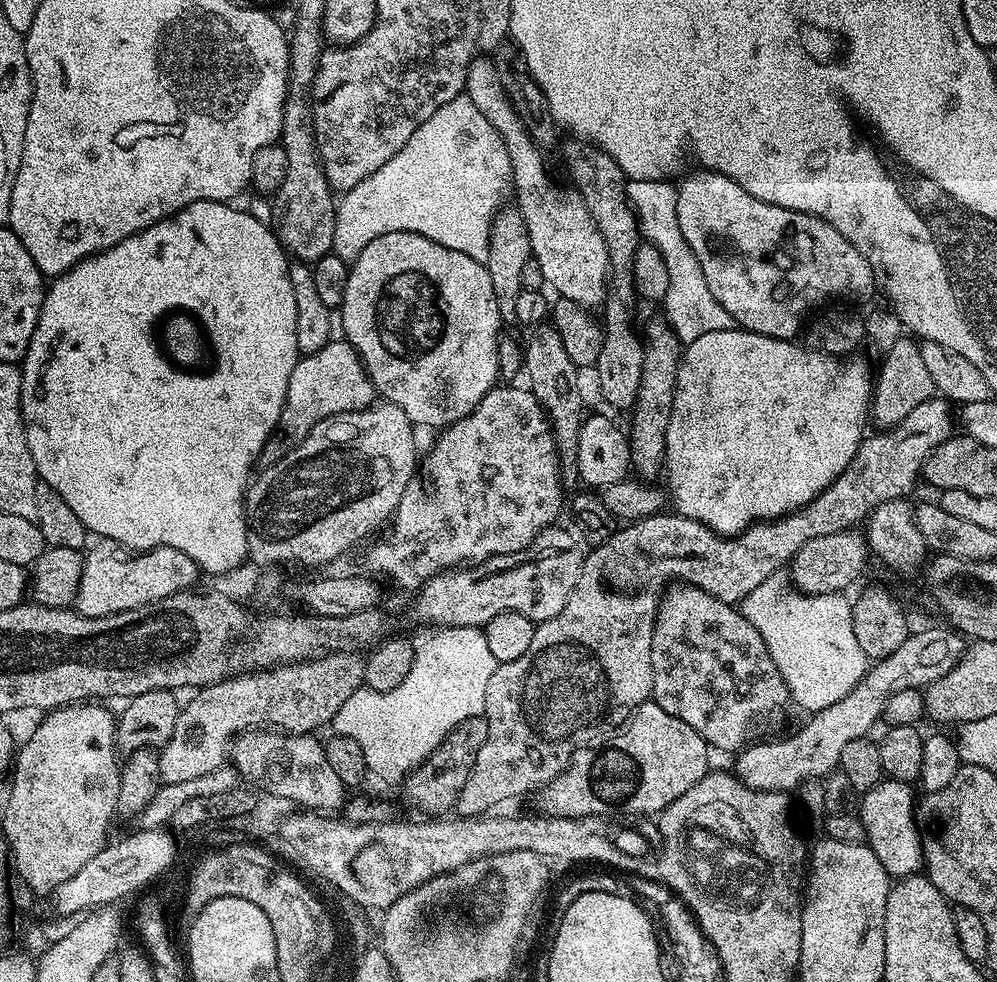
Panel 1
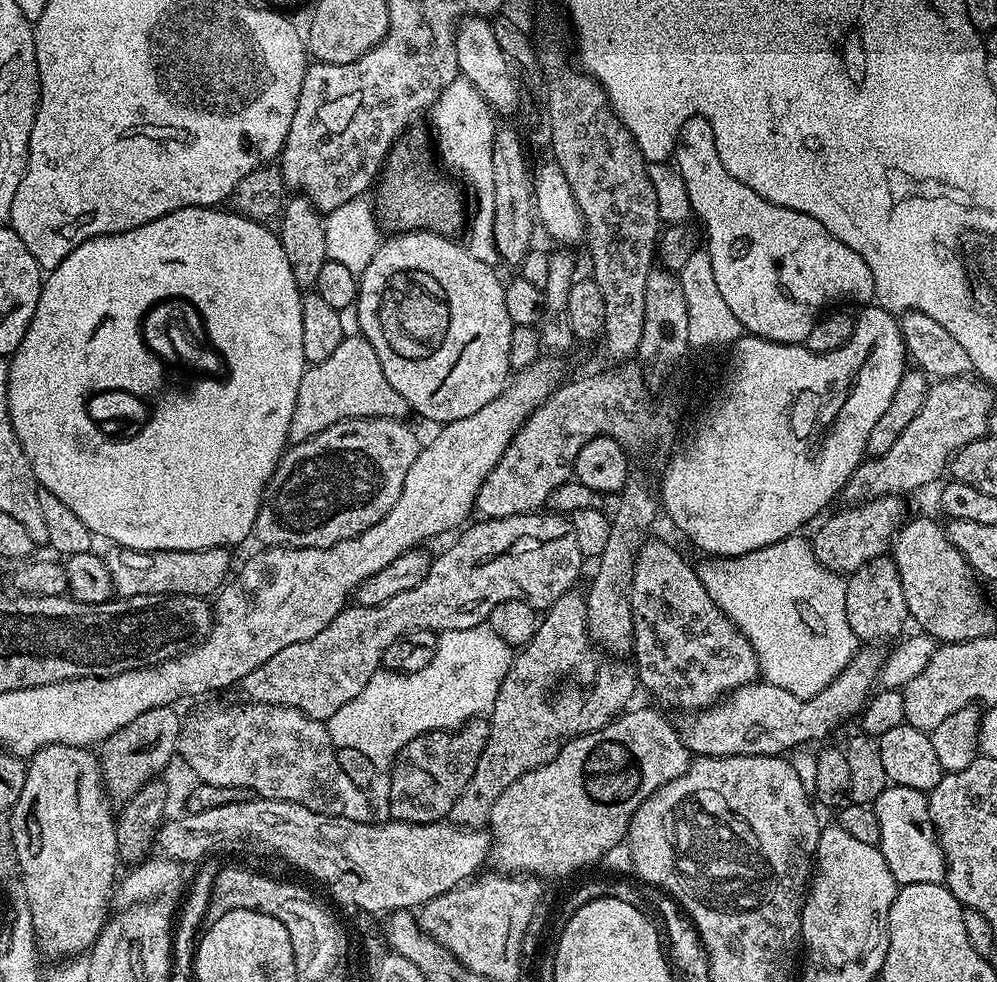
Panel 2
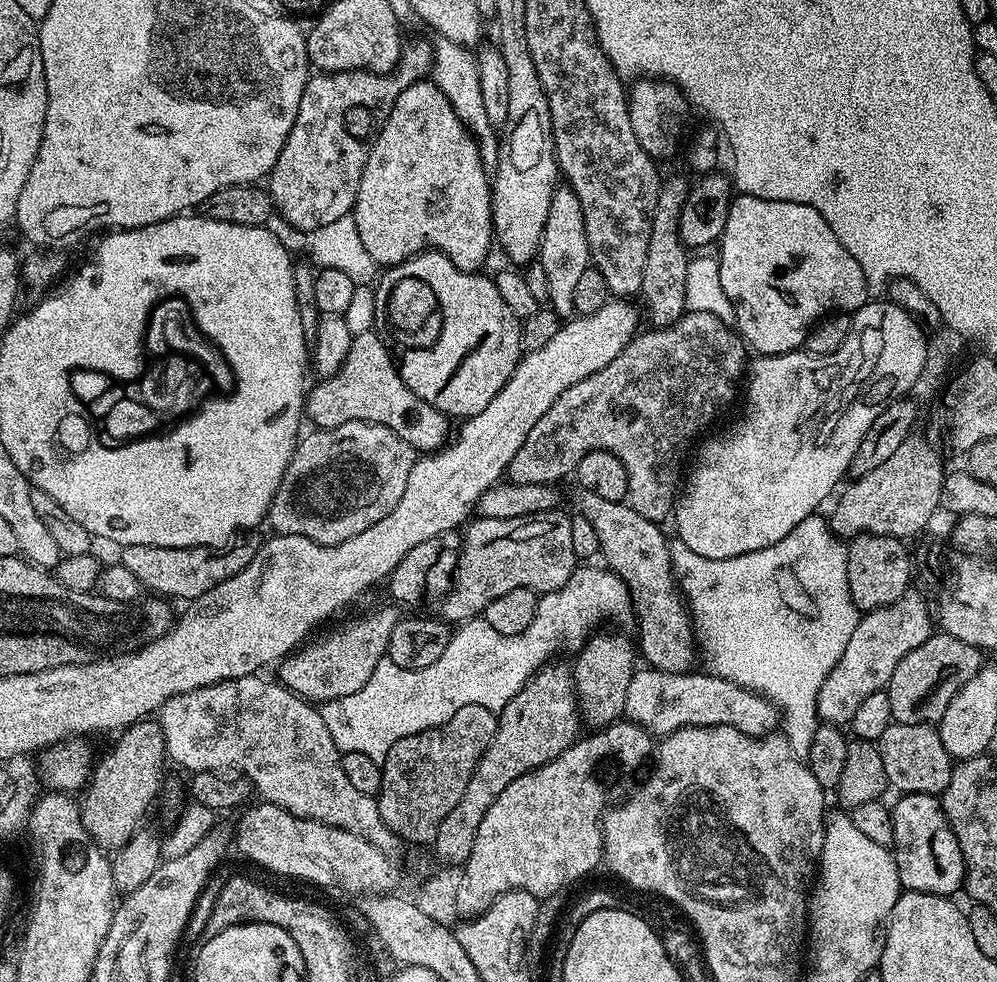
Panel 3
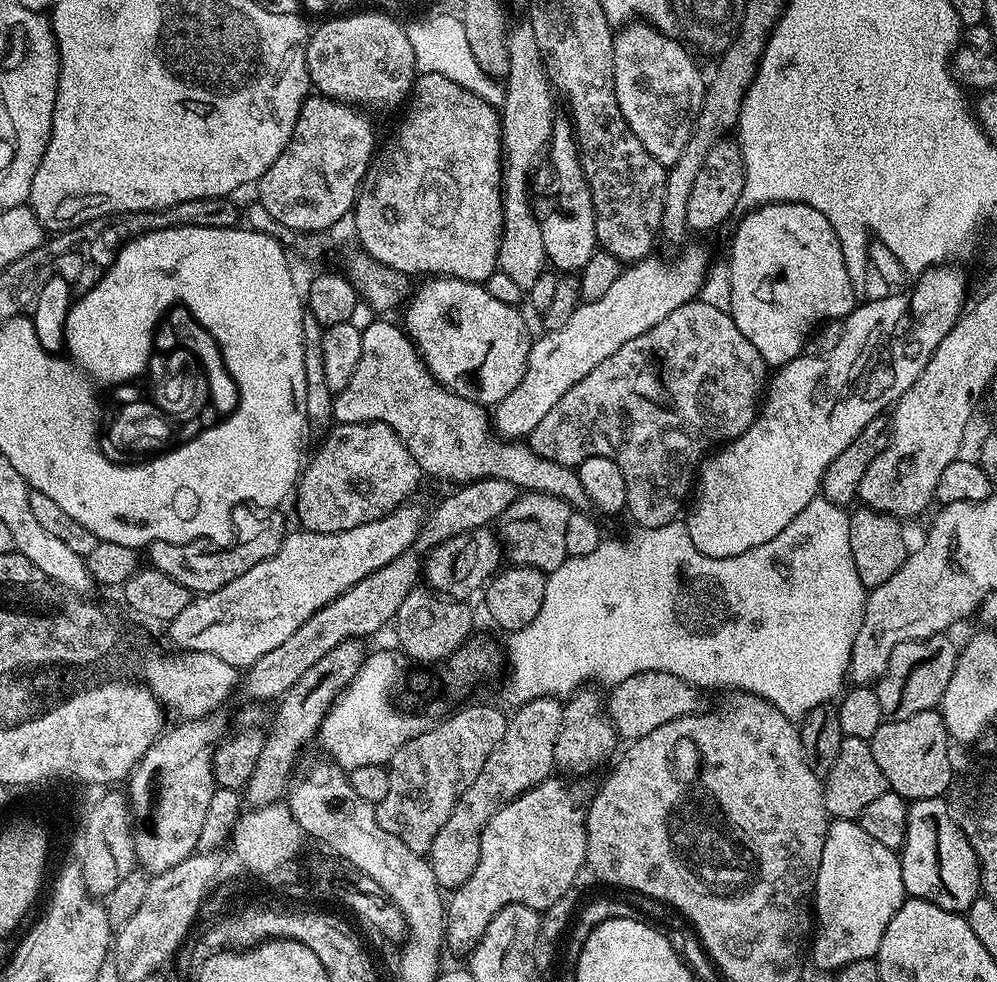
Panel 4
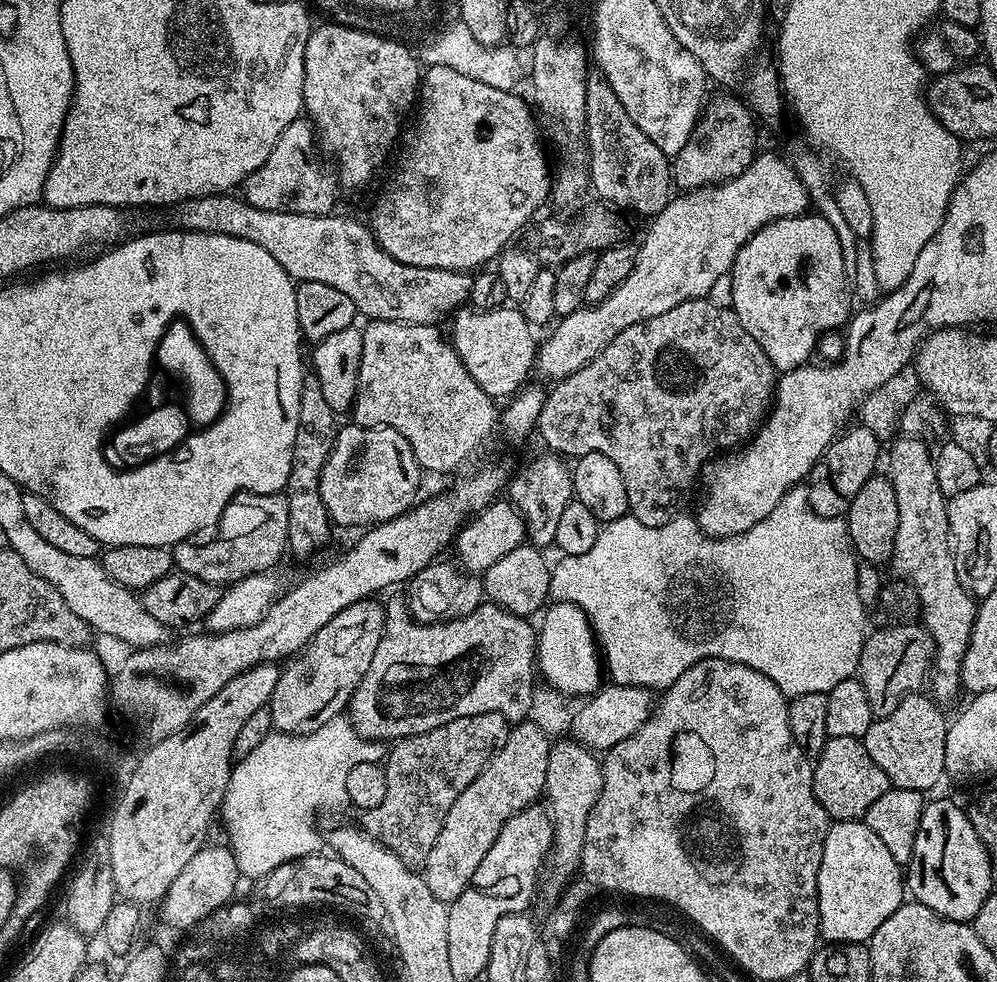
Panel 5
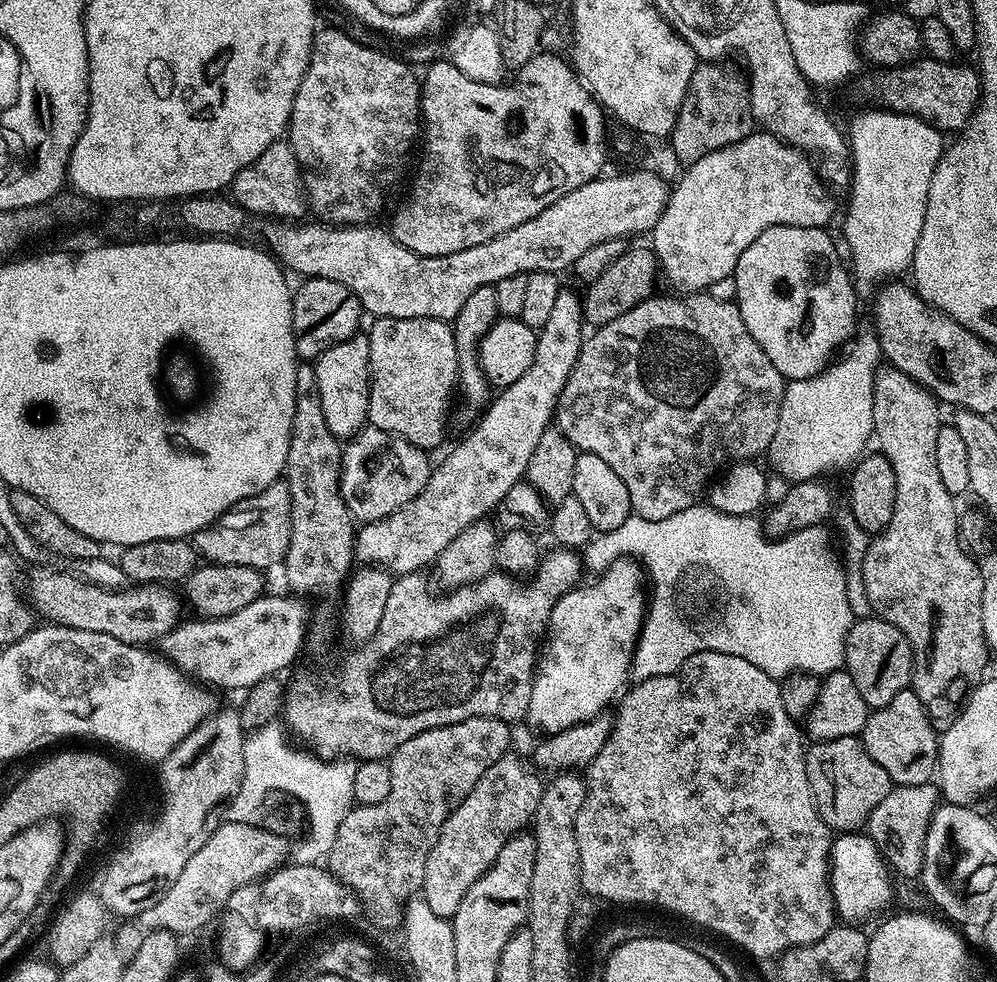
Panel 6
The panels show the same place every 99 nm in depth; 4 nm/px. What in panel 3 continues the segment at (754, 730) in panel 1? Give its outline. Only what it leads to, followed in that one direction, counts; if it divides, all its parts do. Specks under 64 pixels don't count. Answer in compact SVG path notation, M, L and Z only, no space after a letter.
M582 487L575 491L572 496L576 503L575 511L597 531L599 555L605 560L603 563L623 578L632 596L632 612L636 616L636 628L640 631L638 652L644 655L643 663L663 672L692 672L697 667L698 636L680 585L676 583L676 571L672 569L672 545L669 537L664 537L660 529L663 527L657 521L642 518L642 514L627 502L598 498L598 494Z

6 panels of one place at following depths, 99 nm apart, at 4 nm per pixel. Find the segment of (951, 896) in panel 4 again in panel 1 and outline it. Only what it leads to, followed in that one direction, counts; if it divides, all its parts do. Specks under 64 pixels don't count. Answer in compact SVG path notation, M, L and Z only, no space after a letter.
M885 778L863 793L858 804L858 815L866 830L866 843L892 878L915 876L924 866L918 827L918 796L912 790L912 784Z

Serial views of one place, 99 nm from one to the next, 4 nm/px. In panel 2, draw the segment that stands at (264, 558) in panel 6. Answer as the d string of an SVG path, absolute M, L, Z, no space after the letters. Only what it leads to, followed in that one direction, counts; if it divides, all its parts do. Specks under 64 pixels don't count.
M112 546L109 549L109 552L106 552L106 563L110 570L115 595L120 598L161 596L162 594L190 594L208 598L220 591L233 571L231 556L233 553L227 548L182 550L181 552L178 550L139 552L133 548L119 546Z

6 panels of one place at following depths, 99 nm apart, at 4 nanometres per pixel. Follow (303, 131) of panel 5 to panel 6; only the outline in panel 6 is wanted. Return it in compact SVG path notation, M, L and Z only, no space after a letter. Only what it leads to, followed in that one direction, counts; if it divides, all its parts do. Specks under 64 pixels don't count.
M281 138L266 146L250 166L238 170L238 174L230 185L231 199L242 206L245 212L256 216L268 216L264 218L279 218L284 222L296 222L305 211L309 211L310 205L306 195L306 180L300 177L301 161L297 160L294 150L287 139Z

